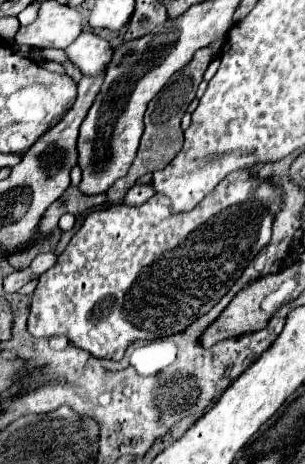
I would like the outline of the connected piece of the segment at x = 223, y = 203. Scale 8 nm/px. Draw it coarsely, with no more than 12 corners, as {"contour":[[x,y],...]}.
{"contour":[[282,190],[96,210],[28,332],[96,358],[182,332],[270,242]]}

